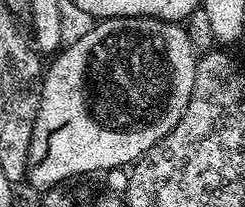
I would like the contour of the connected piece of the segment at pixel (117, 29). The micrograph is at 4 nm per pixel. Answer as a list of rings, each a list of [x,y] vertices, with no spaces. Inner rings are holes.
[[[106,17],[98,20],[83,39],[68,42],[48,62],[41,79],[41,98],[39,99],[39,111],[35,115],[35,127],[31,131],[31,147],[29,148],[29,172],[27,174],[28,184],[33,184],[40,191],[56,190],[64,186],[64,181],[72,177],[81,177],[84,173],[100,173],[121,166],[132,166],[159,139],[163,139],[183,119],[183,111],[187,111],[187,103],[191,103],[191,87],[195,87],[195,71],[197,70],[198,54],[191,47],[191,39],[187,39],[187,31],[184,24],[175,21],[160,21],[154,17]]]

